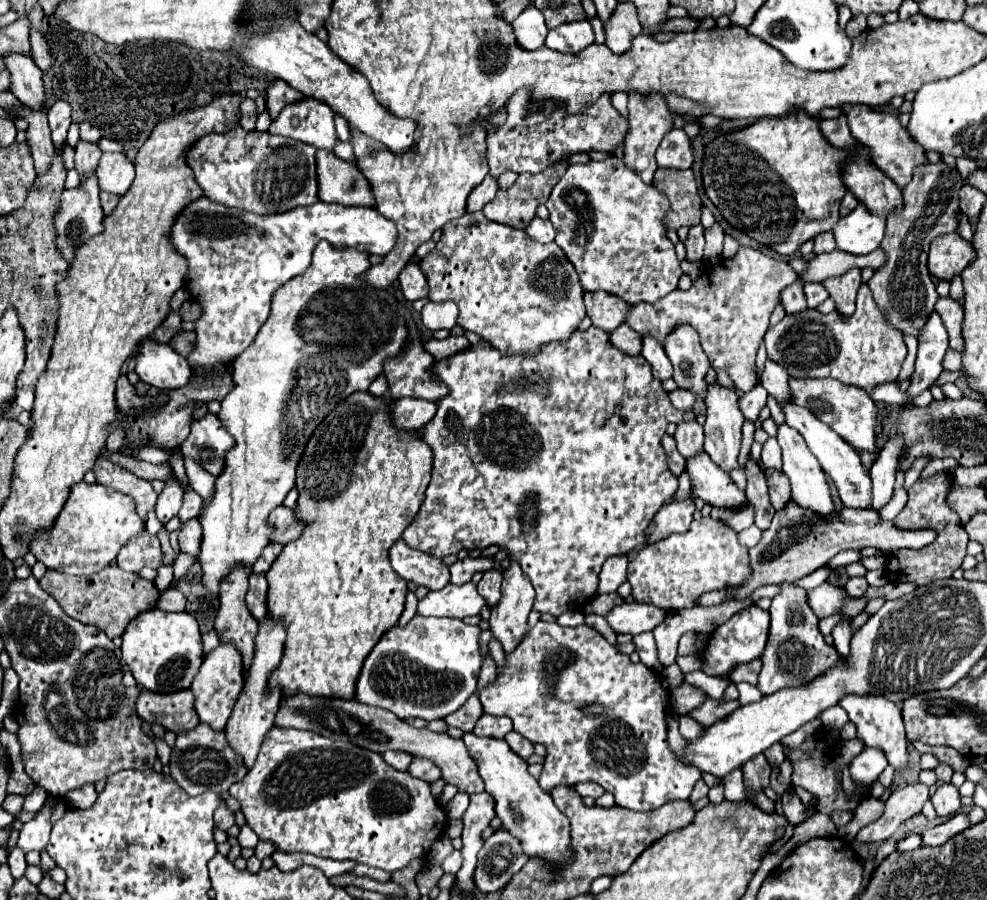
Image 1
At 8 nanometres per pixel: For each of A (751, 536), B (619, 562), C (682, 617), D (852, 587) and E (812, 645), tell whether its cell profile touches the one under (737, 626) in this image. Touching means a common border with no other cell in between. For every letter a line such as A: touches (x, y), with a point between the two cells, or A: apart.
A: apart
B: apart
C: touches (724, 621)
D: apart
E: touches (767, 634)

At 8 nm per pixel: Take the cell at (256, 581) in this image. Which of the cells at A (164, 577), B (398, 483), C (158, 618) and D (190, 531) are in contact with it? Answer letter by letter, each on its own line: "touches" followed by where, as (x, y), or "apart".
A: apart
B: touches (266, 595)
C: apart
D: apart

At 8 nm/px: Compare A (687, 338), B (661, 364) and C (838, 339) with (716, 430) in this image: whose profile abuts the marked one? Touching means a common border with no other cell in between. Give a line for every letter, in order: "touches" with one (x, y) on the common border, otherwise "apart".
A: touches (707, 392)
B: apart
C: apart

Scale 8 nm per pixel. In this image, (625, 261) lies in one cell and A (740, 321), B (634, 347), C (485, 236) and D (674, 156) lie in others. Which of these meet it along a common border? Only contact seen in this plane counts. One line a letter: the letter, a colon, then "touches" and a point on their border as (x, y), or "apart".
A: touches (653, 302)
B: apart
C: touches (571, 264)
D: apart

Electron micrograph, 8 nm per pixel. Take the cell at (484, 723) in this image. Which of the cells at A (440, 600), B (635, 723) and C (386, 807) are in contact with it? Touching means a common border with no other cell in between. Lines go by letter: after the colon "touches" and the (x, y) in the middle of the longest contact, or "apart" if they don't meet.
A: apart
B: touches (501, 716)
C: apart

